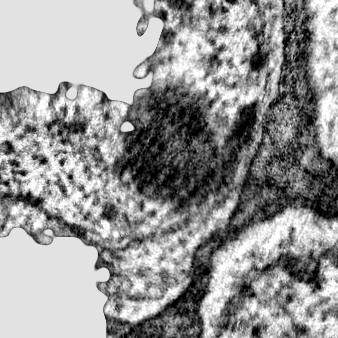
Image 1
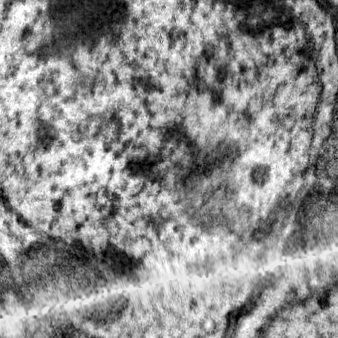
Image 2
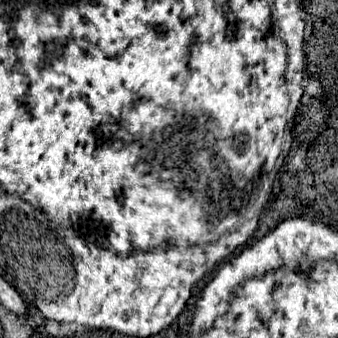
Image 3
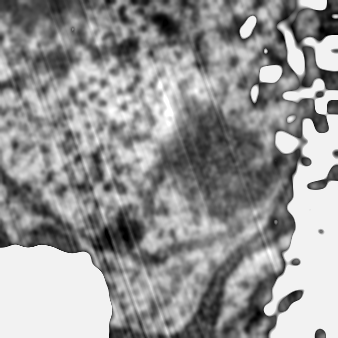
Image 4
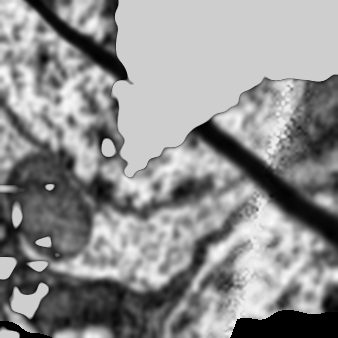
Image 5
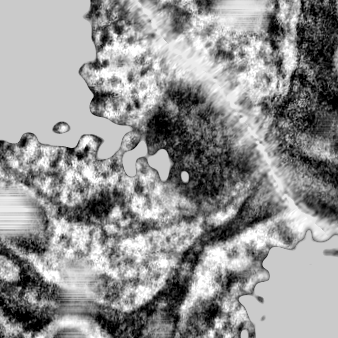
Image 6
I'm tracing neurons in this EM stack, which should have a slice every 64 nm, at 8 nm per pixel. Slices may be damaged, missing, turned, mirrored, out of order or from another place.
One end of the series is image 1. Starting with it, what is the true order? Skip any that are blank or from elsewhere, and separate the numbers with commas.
1, 6, 4, 3, 2, 5

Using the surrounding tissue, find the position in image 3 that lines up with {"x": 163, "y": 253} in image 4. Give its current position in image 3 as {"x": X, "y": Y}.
{"x": 140, "y": 252}

